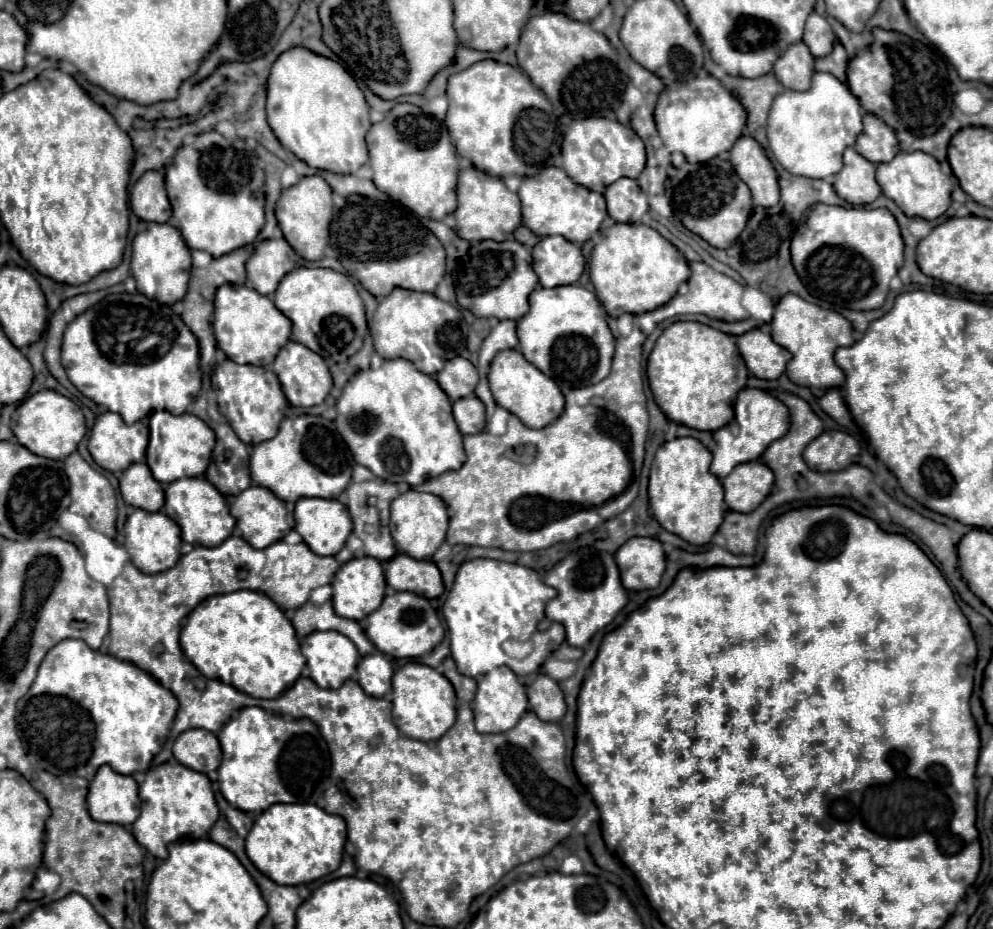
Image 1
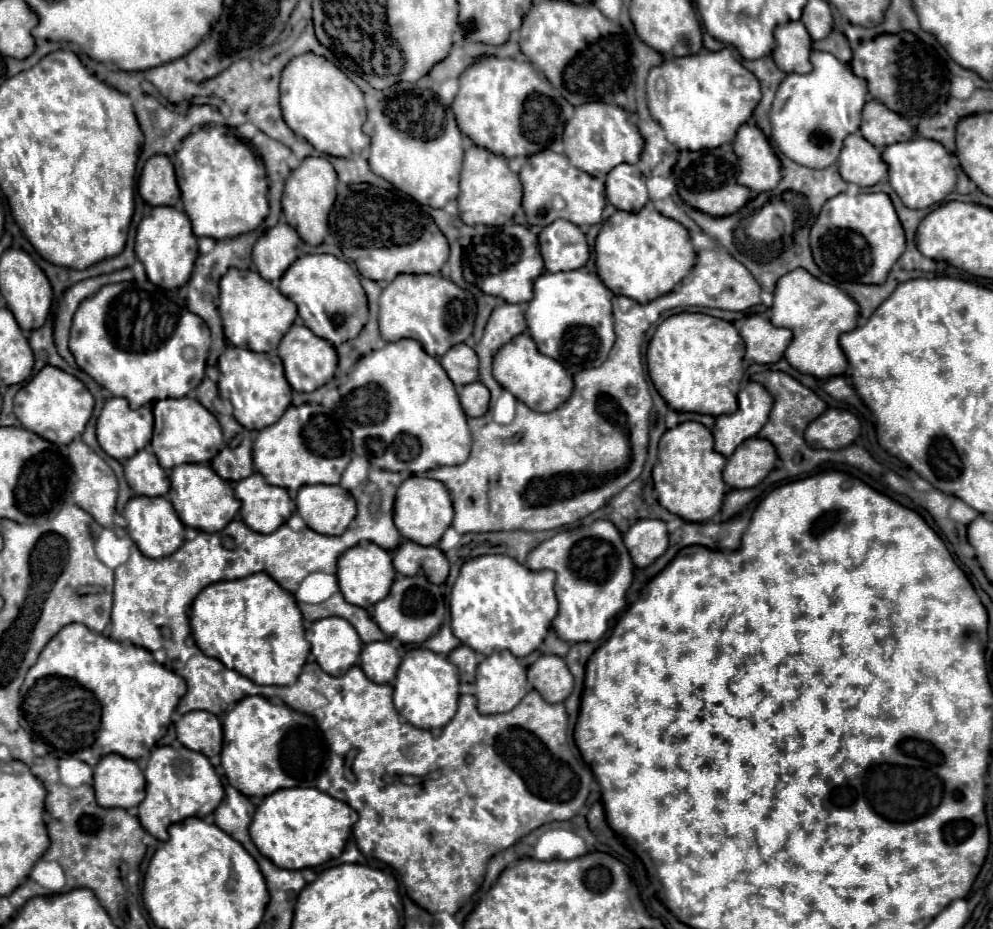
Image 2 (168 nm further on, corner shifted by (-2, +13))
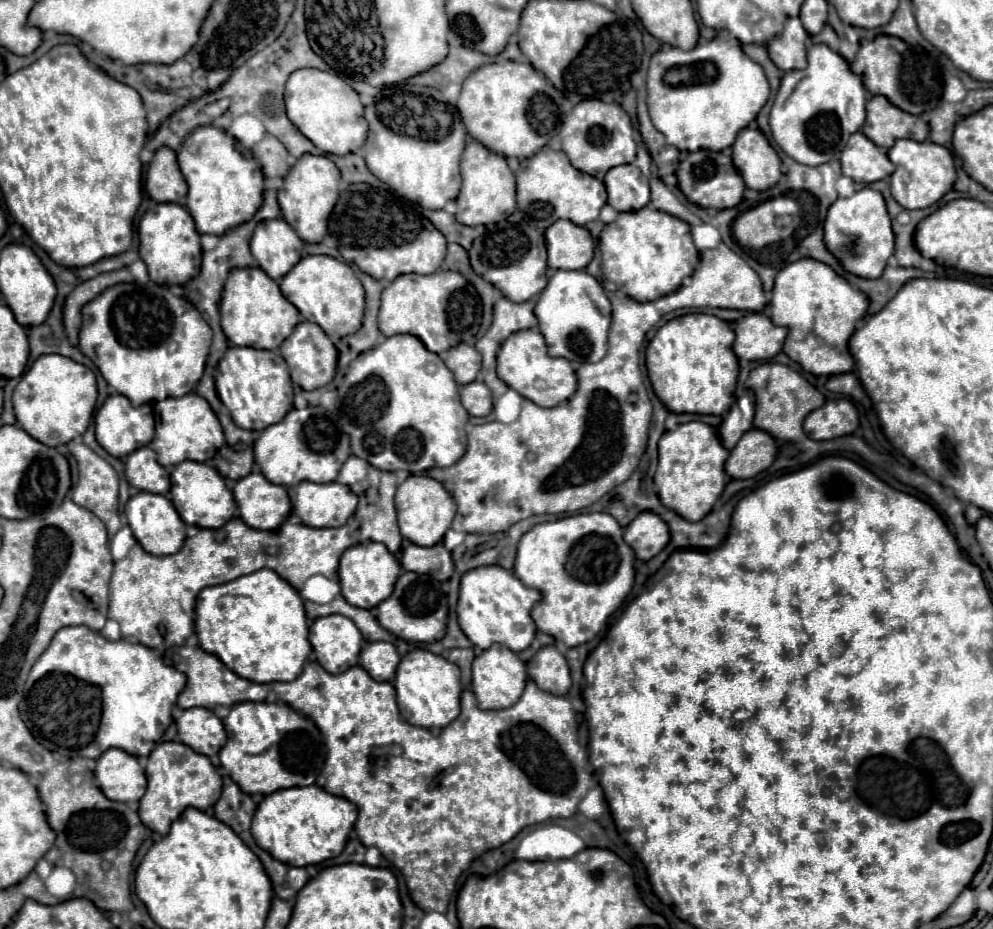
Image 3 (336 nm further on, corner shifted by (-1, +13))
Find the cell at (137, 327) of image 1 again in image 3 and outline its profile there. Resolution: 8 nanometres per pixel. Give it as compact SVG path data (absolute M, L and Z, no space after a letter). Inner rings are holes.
M120 283L106 289L100 297L90 301L82 309L82 329L80 329L82 353L96 363L106 383L114 387L120 395L126 395L134 403L134 407L142 403L156 403L168 397L182 397L194 391L196 383L204 373L210 341L212 331L198 313L198 309L184 297L172 295L162 285Z

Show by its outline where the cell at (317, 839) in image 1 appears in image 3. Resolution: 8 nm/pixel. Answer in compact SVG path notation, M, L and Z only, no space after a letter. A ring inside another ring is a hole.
M318 785L288 787L266 795L258 805L252 817L252 837L262 849L274 855L274 859L294 867L304 867L338 857L346 847L356 817L358 809L354 803L330 795Z

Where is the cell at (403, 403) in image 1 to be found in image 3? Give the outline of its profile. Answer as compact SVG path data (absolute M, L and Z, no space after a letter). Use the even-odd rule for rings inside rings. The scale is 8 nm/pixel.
M392 335L382 345L360 353L350 363L342 385L338 387L338 395L344 411L342 429L350 437L352 453L376 469L422 473L434 467L450 467L466 453L464 427L468 423L468 413L460 403L454 375L444 361L432 351L426 351L422 341L414 339L414 335Z

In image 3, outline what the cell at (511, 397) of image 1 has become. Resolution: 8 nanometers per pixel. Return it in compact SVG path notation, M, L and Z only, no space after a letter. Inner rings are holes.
M538 329L516 331L502 343L498 351L498 377L540 407L556 407L576 391L576 373L570 367L570 361L562 357L550 357L544 335Z

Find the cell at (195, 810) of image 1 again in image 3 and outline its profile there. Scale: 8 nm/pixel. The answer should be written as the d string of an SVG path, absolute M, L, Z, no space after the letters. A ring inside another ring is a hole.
M162 741L156 745L156 749L148 757L146 765L146 779L148 779L148 789L144 797L140 799L140 819L146 827L160 835L168 835L170 823L182 815L184 809L194 807L200 811L210 809L220 793L222 793L222 777L210 763L206 755L196 753L194 749L186 747L180 741Z

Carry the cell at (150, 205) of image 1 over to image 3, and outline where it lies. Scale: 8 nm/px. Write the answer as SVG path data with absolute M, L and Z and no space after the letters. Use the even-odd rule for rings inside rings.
M160 147L154 153L146 173L146 191L158 203L180 203L186 197L188 185L180 173L176 153L172 149Z

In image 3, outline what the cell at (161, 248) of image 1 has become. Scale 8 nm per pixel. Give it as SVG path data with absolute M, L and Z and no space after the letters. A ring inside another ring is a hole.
M160 203L156 209L146 211L140 225L140 257L144 259L150 279L158 285L186 285L200 271L200 233L186 207L178 203Z

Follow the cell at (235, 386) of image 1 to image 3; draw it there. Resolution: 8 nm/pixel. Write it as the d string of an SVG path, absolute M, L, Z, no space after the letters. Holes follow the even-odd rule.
M230 347L218 365L216 389L222 403L230 409L234 423L242 429L262 431L274 423L280 423L292 409L294 401L292 379L286 361L278 351Z

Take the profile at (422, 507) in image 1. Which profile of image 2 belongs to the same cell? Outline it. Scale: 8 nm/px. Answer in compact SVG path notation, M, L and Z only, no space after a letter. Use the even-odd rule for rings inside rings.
M411 475L401 483L395 495L395 525L405 539L419 545L437 545L445 529L451 525L451 521L453 521L453 507L443 483L415 475Z

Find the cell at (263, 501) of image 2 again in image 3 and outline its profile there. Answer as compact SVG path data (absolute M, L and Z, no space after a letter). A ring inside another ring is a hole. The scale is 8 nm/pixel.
M254 471L242 477L234 487L234 499L246 525L262 531L278 529L291 512L291 502L284 487L270 483Z

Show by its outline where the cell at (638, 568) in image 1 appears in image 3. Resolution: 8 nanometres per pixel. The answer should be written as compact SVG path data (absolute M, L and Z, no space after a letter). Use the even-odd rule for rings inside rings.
M642 511L624 531L626 543L634 547L636 557L642 561L658 555L670 541L668 525L652 511Z

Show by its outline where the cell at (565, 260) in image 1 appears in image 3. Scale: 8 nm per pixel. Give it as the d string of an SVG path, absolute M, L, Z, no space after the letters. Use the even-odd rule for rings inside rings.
M566 219L546 229L546 247L550 269L584 269L594 257L594 239L590 231Z

